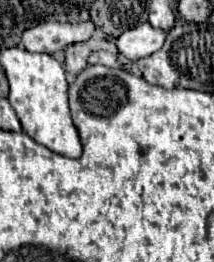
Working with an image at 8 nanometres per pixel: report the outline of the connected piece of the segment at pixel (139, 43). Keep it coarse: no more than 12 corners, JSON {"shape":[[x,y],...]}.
{"shape":[[140,24],[118,36],[116,46],[130,60],[160,50],[168,30]]}

